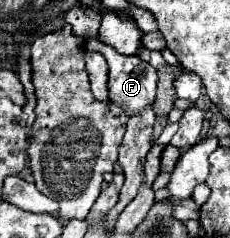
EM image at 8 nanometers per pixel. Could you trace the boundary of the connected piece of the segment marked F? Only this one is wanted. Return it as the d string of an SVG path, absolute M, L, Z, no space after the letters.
M99 39L87 41L89 51L101 51L109 63L109 99L117 103L129 115L137 115L149 105L155 103L155 85L157 85L157 69L141 61L137 55L121 55L117 49L109 45L101 45Z

